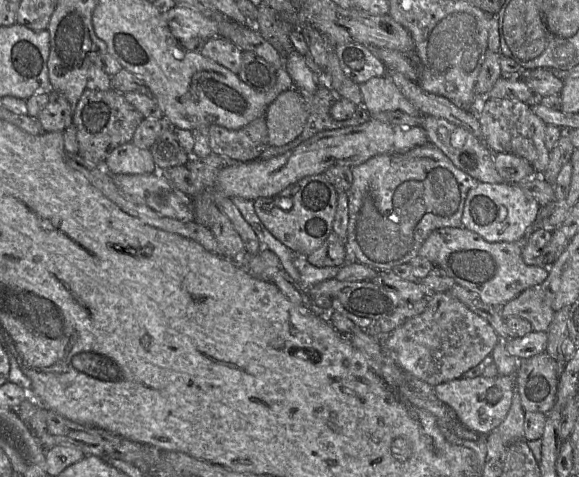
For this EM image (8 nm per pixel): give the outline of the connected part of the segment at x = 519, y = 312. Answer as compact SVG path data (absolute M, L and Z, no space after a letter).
M540 285L522 291L501 308L503 319L510 316L529 321L534 331L546 332L554 315L549 299Z

